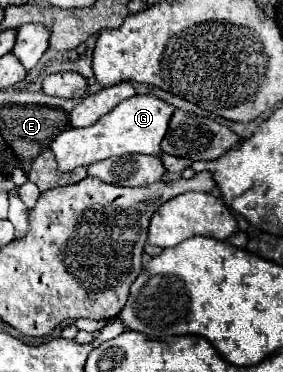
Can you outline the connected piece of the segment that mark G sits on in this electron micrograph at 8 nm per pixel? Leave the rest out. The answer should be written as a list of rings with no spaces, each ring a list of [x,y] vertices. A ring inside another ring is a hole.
[[[134,95],[122,101],[112,113],[98,119],[94,125],[84,129],[66,129],[62,131],[52,143],[50,149],[56,155],[56,163],[60,171],[72,171],[80,165],[90,165],[96,161],[104,161],[116,155],[130,155],[130,153],[148,153],[160,155],[160,143],[168,131],[168,123],[174,115],[176,107],[170,103],[154,97],[154,95]]]

